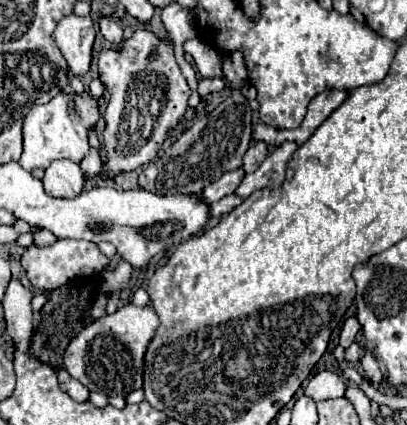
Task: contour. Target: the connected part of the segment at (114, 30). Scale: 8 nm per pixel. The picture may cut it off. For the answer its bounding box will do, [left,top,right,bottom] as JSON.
[99,16,123,46]

